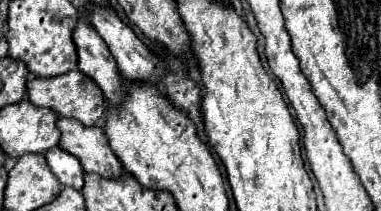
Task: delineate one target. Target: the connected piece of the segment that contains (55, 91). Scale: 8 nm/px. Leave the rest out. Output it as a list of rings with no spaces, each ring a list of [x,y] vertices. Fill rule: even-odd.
[[[71,70],[67,74],[53,76],[53,78],[31,78],[27,82],[27,92],[29,92],[29,100],[35,106],[51,108],[59,116],[75,118],[75,120],[83,122],[85,126],[95,126],[97,120],[105,114],[105,98],[103,98],[101,88],[79,70]]]

